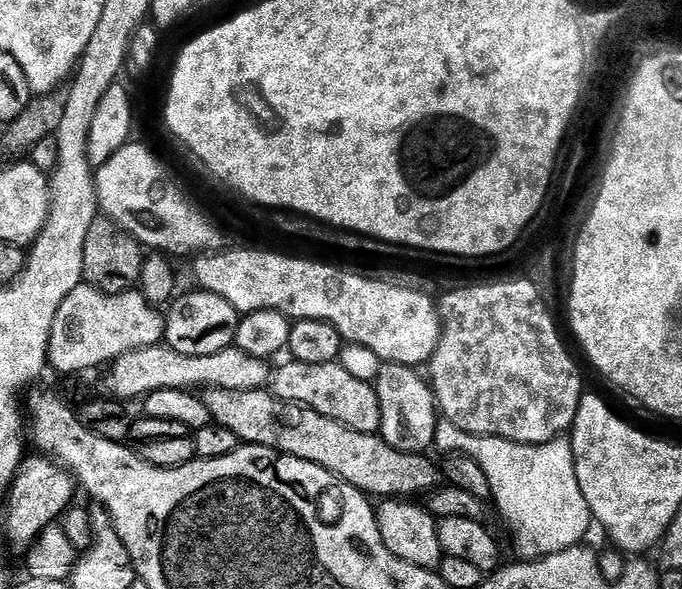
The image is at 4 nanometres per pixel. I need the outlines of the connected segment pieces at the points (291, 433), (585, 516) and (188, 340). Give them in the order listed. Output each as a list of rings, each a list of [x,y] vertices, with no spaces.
[[[205,388],[202,399],[211,423],[226,426],[233,434],[238,434],[241,445],[257,444],[266,446],[275,452],[281,452],[294,458],[302,458],[306,462],[314,462],[322,466],[322,470],[330,470],[350,486],[369,498],[420,498],[423,492],[432,494],[441,487],[442,468],[431,460],[431,455],[418,452],[403,452],[390,446],[379,434],[362,434],[358,430],[350,430],[342,426],[342,422],[334,422],[334,418],[326,418],[326,414],[318,414],[305,404],[287,404],[273,396],[264,388],[254,390],[222,390],[221,388]]]
[[[442,418],[436,423],[434,446],[442,454],[465,453],[468,457],[474,458],[482,467],[486,478],[490,481],[491,499],[498,504],[505,520],[519,529],[514,542],[519,559],[526,562],[543,559],[546,556],[553,556],[554,553],[577,547],[585,541],[583,539],[590,528],[593,528],[592,511],[578,484],[577,471],[574,470],[573,446],[569,439],[561,438],[544,444],[512,443],[508,439],[470,434]]]
[[[191,290],[183,296],[177,295],[167,305],[164,316],[163,343],[169,348],[178,350],[178,354],[218,354],[218,350],[233,347],[236,342],[236,331],[240,325],[241,313],[236,311],[226,298],[218,298],[218,294],[210,294],[203,290]]]

